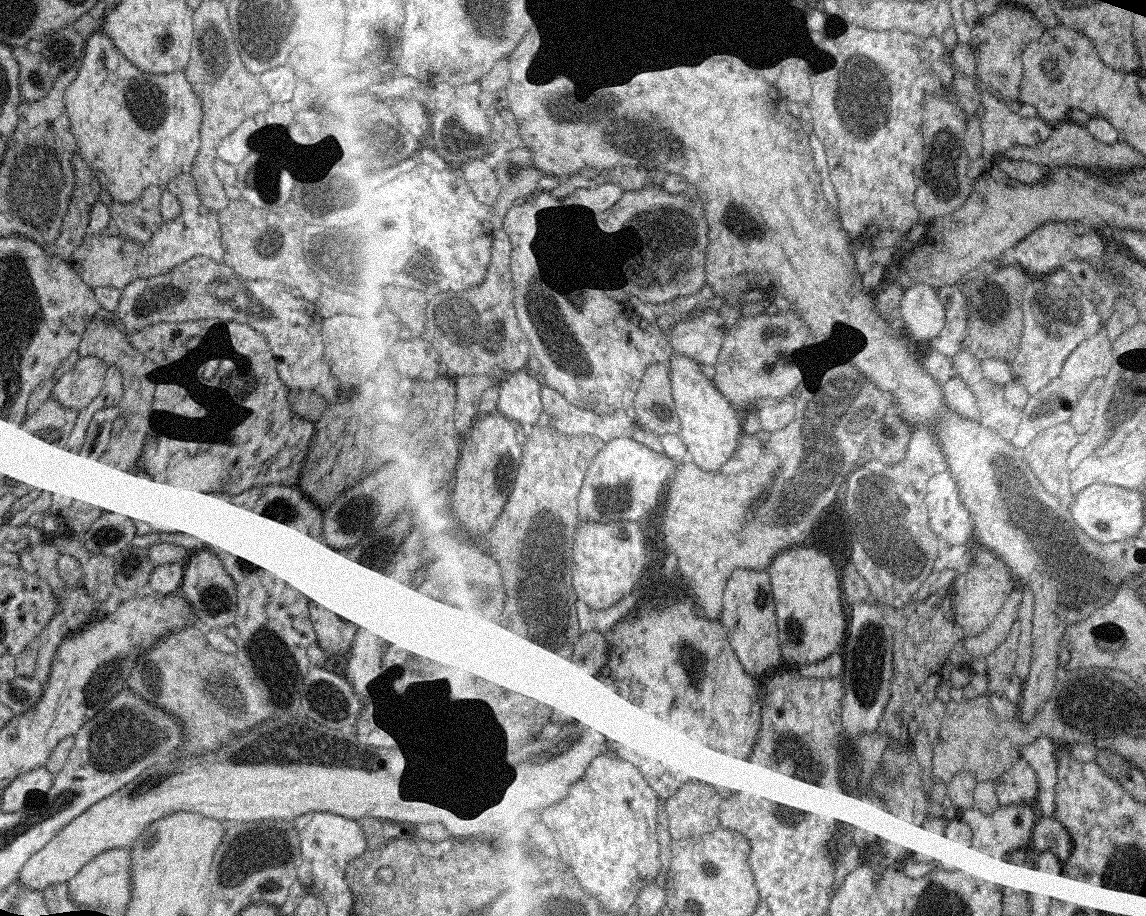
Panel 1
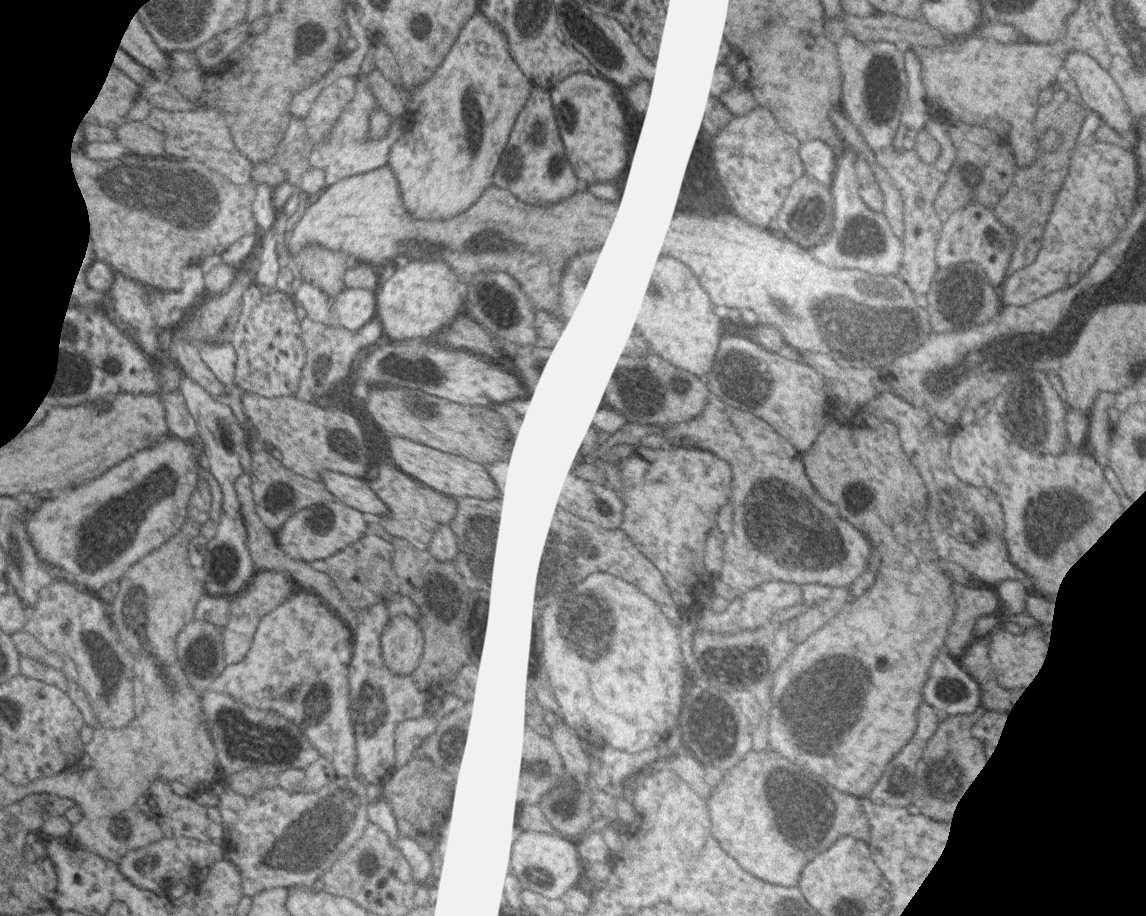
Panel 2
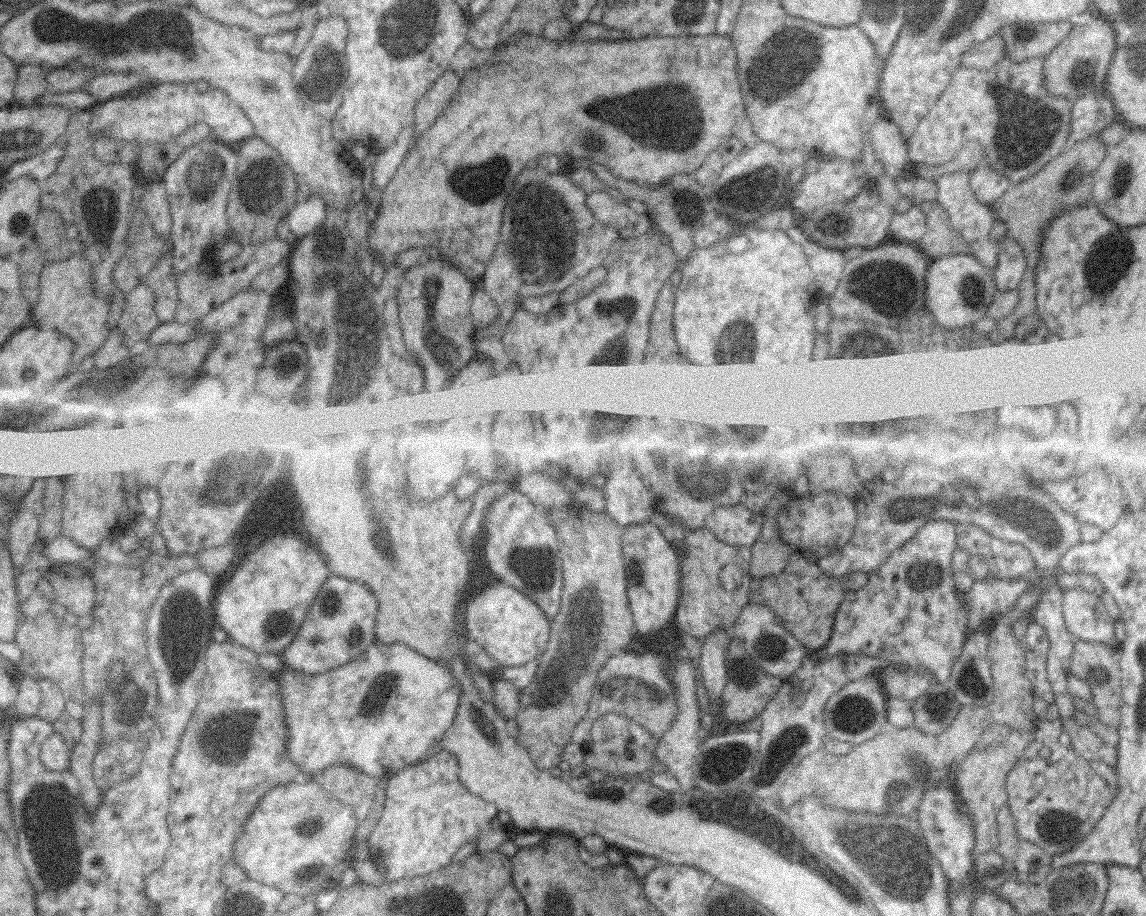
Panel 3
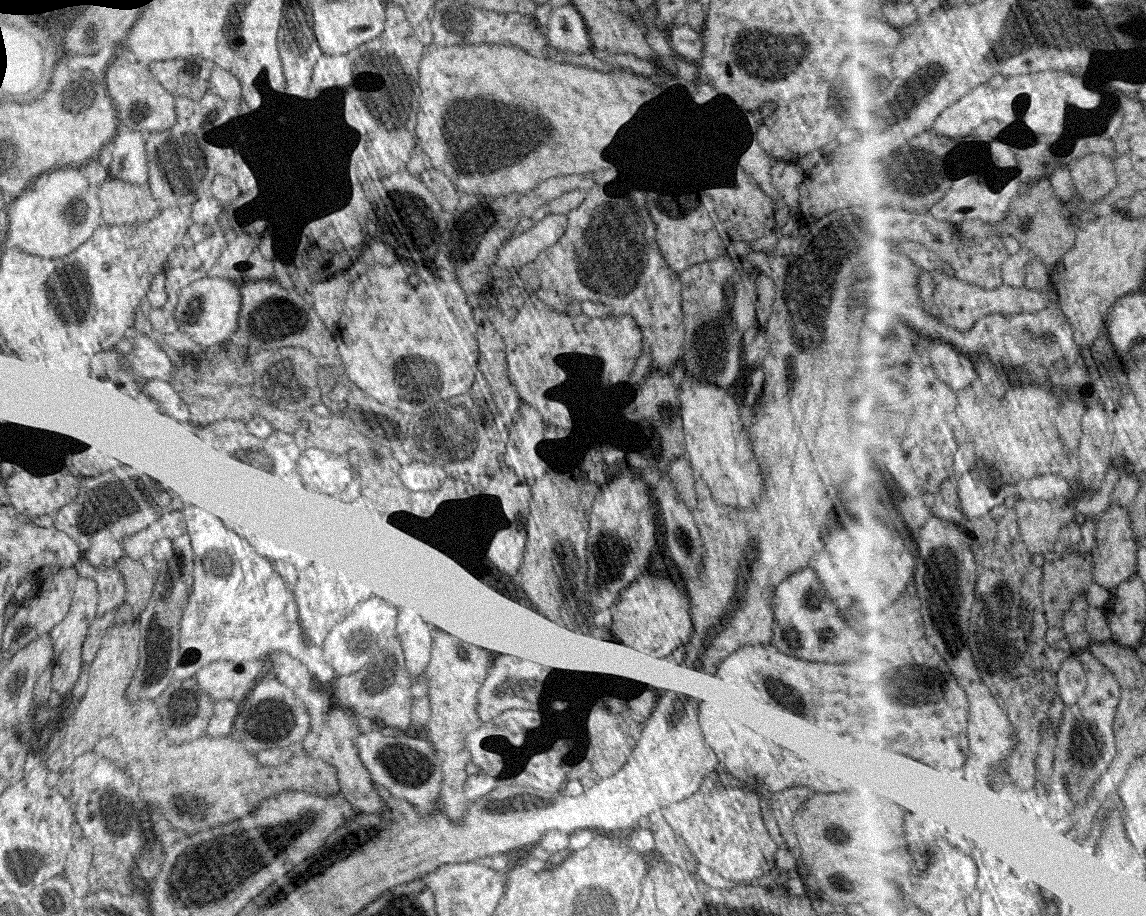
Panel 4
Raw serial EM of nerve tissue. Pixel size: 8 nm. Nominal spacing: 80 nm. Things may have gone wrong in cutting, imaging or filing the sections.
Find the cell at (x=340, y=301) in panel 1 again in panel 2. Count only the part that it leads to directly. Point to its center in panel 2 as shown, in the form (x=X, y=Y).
(x=435, y=585)

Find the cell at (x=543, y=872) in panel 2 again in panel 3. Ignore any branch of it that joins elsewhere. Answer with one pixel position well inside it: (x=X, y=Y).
(x=959, y=291)

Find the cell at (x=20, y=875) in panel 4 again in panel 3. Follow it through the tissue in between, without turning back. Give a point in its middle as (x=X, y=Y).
(x=1055, y=800)

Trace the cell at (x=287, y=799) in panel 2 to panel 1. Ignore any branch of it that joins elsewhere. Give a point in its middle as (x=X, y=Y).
(x=203, y=287)

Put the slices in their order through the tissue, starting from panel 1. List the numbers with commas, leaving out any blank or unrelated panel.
1, 3, 4, 2

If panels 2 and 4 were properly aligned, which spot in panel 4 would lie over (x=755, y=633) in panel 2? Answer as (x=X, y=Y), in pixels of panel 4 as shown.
(x=512, y=231)

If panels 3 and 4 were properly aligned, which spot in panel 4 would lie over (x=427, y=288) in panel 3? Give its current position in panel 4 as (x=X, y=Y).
(x=731, y=272)

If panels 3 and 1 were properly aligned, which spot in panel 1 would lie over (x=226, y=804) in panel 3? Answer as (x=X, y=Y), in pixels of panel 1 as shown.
(x=790, y=863)

